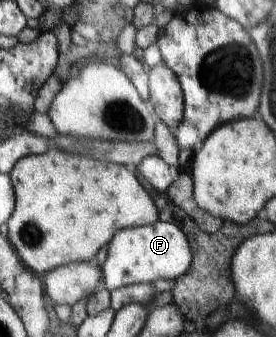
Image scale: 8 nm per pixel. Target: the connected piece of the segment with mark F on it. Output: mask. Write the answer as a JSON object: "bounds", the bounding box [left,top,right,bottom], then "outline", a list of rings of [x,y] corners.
{"bounds":[102,220,193,291],"outline":[[[158,220],[153,225],[133,226],[117,231],[102,264],[103,285],[109,291],[132,283],[153,283],[181,278],[191,267],[193,259],[186,234],[178,224]]]}

